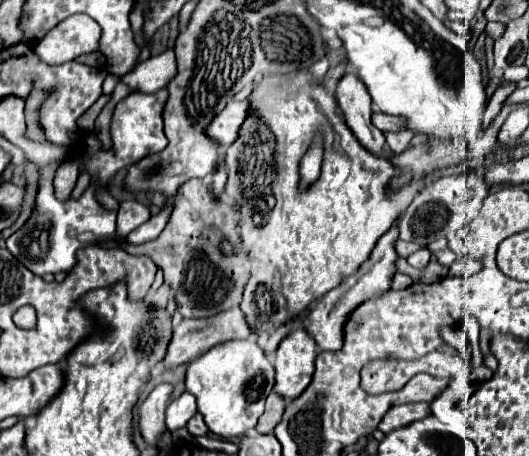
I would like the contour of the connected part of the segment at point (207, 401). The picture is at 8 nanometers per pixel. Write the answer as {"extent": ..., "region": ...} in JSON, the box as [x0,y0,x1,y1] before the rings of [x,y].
{"extent":[185,340,275,440],"region":[[[235,340],[217,344],[203,356],[189,362],[185,384],[187,392],[197,398],[197,412],[203,414],[209,432],[223,440],[237,440],[243,438],[249,428],[257,426],[265,398],[275,386],[275,370],[257,342]]]}

